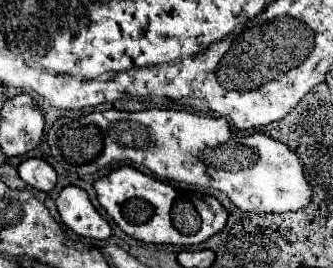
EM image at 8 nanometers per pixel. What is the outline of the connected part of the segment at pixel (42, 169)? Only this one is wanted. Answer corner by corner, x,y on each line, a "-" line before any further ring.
26,159
18,167
18,175
30,187
46,191
46,193
52,191
54,185
56,185
56,171
44,159

